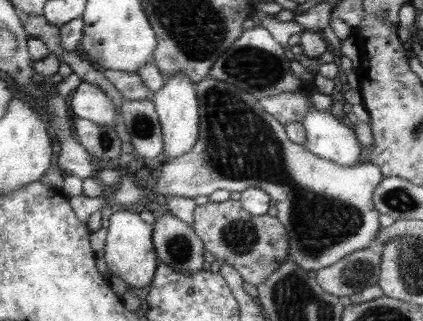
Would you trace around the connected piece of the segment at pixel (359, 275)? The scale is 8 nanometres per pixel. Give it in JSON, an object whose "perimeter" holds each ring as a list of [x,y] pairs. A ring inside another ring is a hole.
{"perimeter":[[[370,249],[356,251],[342,261],[316,271],[316,285],[336,299],[358,295],[378,283],[380,263],[380,253],[372,253]]]}

